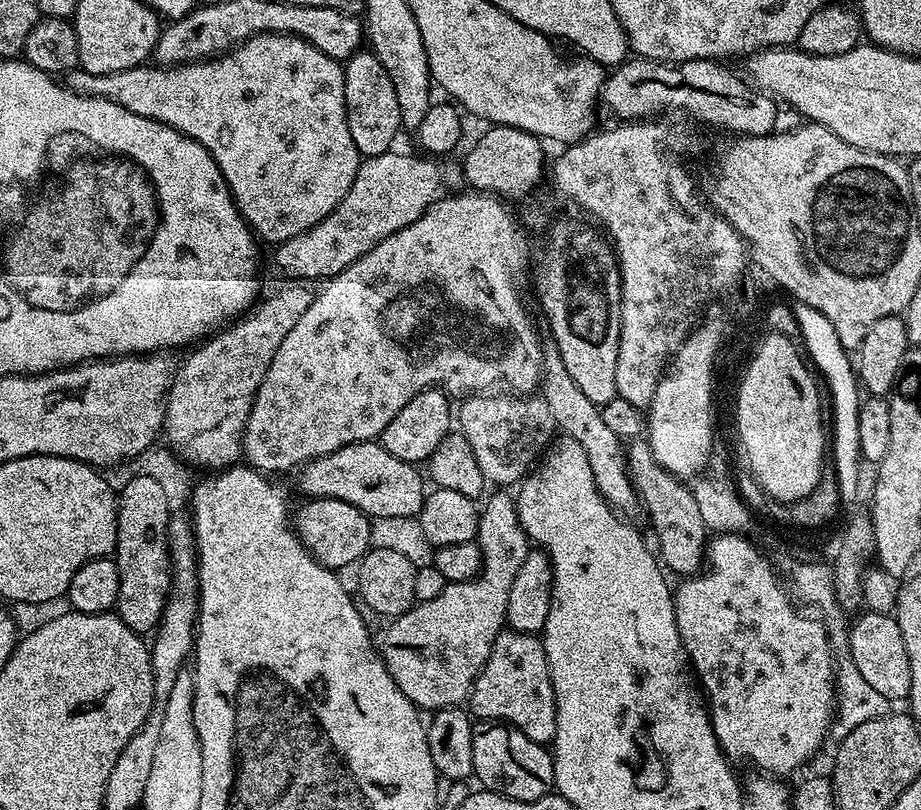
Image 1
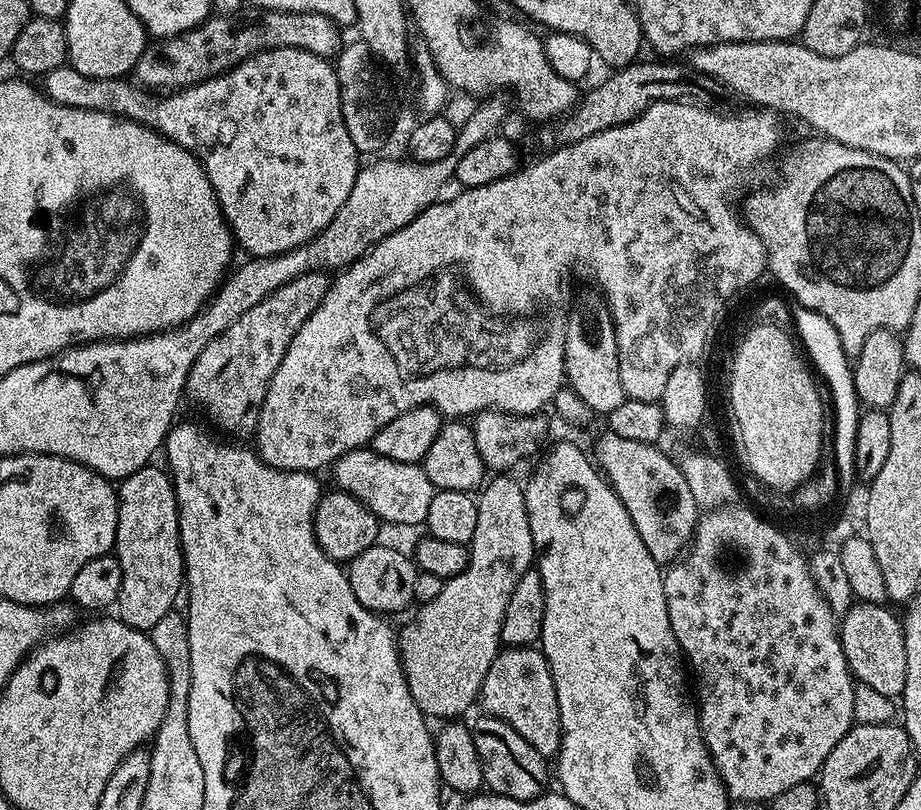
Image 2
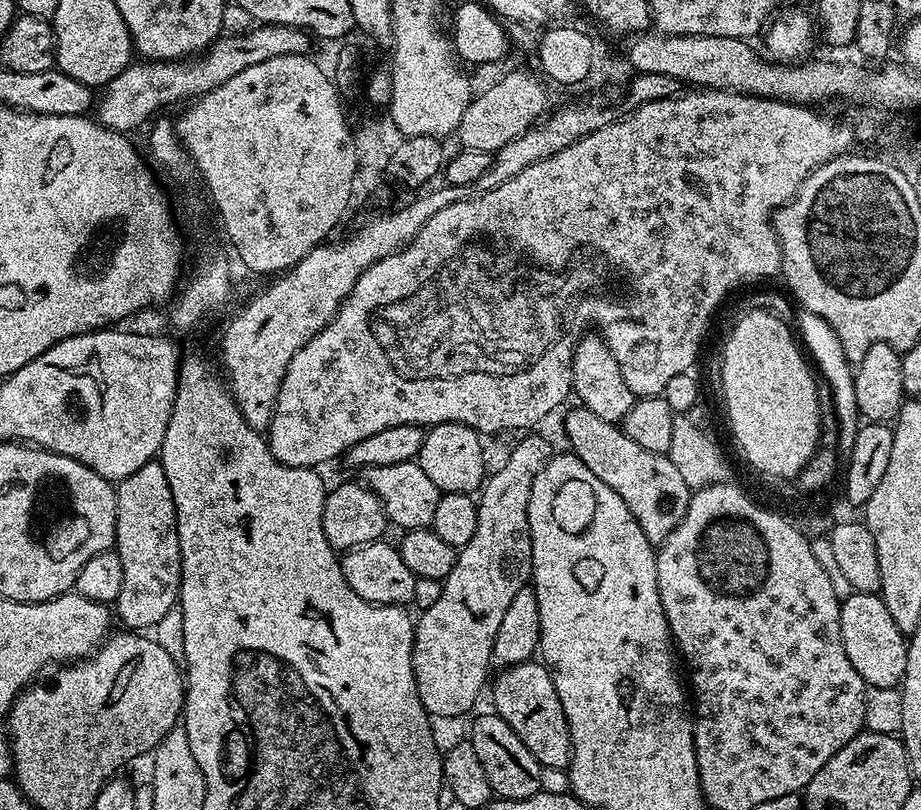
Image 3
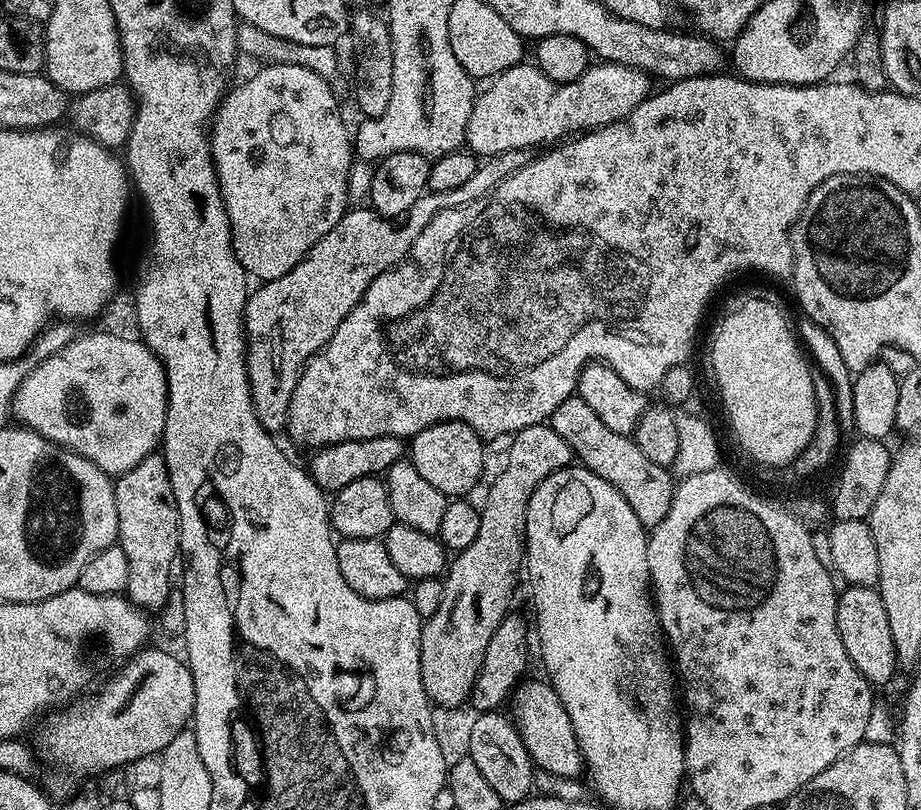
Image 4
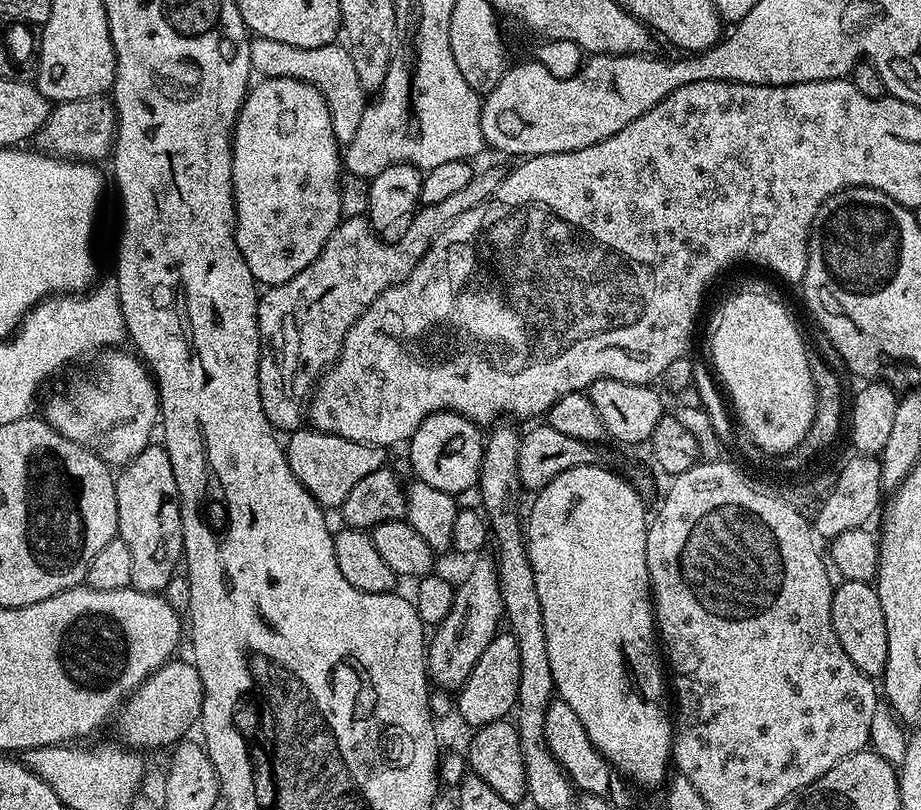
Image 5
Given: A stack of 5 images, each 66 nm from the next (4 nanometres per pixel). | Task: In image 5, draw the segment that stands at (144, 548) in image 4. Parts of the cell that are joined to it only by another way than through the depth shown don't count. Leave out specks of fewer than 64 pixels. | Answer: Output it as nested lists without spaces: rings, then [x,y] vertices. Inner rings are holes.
[[[159,443],[149,444],[142,454],[119,469],[115,482],[118,502],[116,530],[119,540],[126,542],[130,550],[132,587],[140,592],[163,593],[164,587],[177,575],[184,555],[180,495],[168,451]]]

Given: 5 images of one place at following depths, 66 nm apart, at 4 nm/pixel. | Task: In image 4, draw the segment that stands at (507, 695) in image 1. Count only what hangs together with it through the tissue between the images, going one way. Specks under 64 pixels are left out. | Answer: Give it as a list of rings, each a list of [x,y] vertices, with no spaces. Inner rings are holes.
[[[521,679],[515,692],[510,697],[512,704],[511,719],[520,731],[522,742],[530,754],[533,765],[552,776],[561,776],[564,780],[572,780],[585,771],[584,755],[578,746],[578,738],[574,734],[574,722],[570,722],[570,714],[566,714],[566,706],[558,698],[547,679]]]

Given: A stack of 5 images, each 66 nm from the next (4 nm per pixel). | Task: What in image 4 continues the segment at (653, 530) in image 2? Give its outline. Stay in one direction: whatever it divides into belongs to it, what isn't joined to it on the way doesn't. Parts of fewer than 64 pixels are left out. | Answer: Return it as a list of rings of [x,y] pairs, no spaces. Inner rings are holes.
[[[578,394],[568,396],[566,402],[562,402],[558,410],[554,410],[550,423],[554,434],[559,434],[569,443],[575,459],[583,467],[598,474],[598,478],[610,482],[610,486],[614,486],[614,490],[618,490],[622,498],[626,498],[630,510],[638,514],[645,529],[655,528],[656,524],[666,518],[676,493],[676,484],[674,479],[672,480],[673,473],[658,466],[658,462],[650,462],[650,458],[646,458],[642,450],[638,450],[632,436],[623,436],[610,430],[610,426],[606,426],[606,422],[602,422],[602,418],[598,418],[598,414],[594,414],[594,409],[586,402],[582,402]]]

